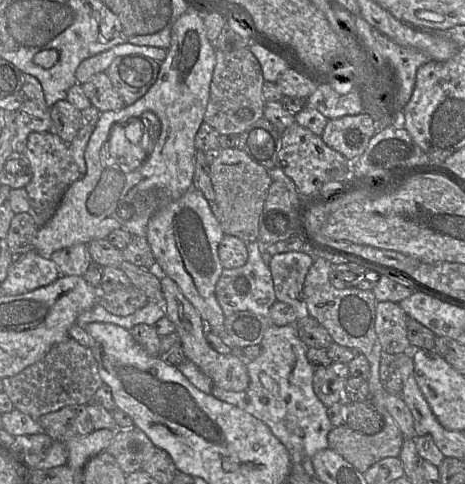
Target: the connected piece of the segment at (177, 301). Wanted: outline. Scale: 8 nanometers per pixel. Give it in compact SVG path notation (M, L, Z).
M163 275L161 287L165 314L175 325L175 332L180 336L181 346L187 360L197 365L212 380L213 386L233 392L245 391L250 381L246 367L247 361L240 354L234 354L233 352L221 354L210 346L205 337L202 317L192 303L183 295L174 280L167 275Z

